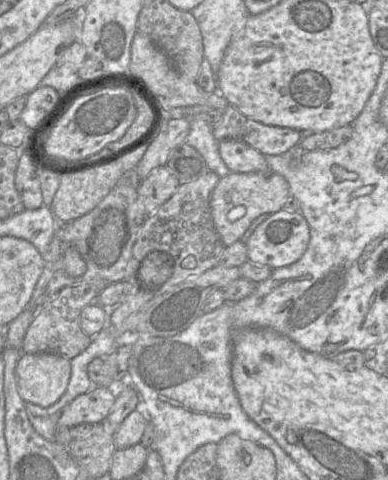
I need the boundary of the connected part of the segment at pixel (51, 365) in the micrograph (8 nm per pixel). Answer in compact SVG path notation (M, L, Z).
M55 353L21 354L16 366L21 398L41 407L48 407L61 398L70 375L70 360Z

